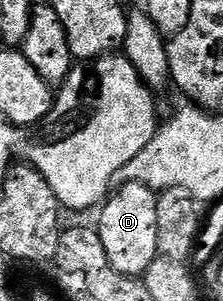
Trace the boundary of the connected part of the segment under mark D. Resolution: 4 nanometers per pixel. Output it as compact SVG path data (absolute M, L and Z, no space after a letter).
M124 184L117 190L118 196L111 195L100 208L102 213L96 221L100 242L104 242L104 254L108 254L108 262L112 262L117 272L142 278L145 277L148 266L159 259L156 242L158 196L155 189L146 188L143 184Z

